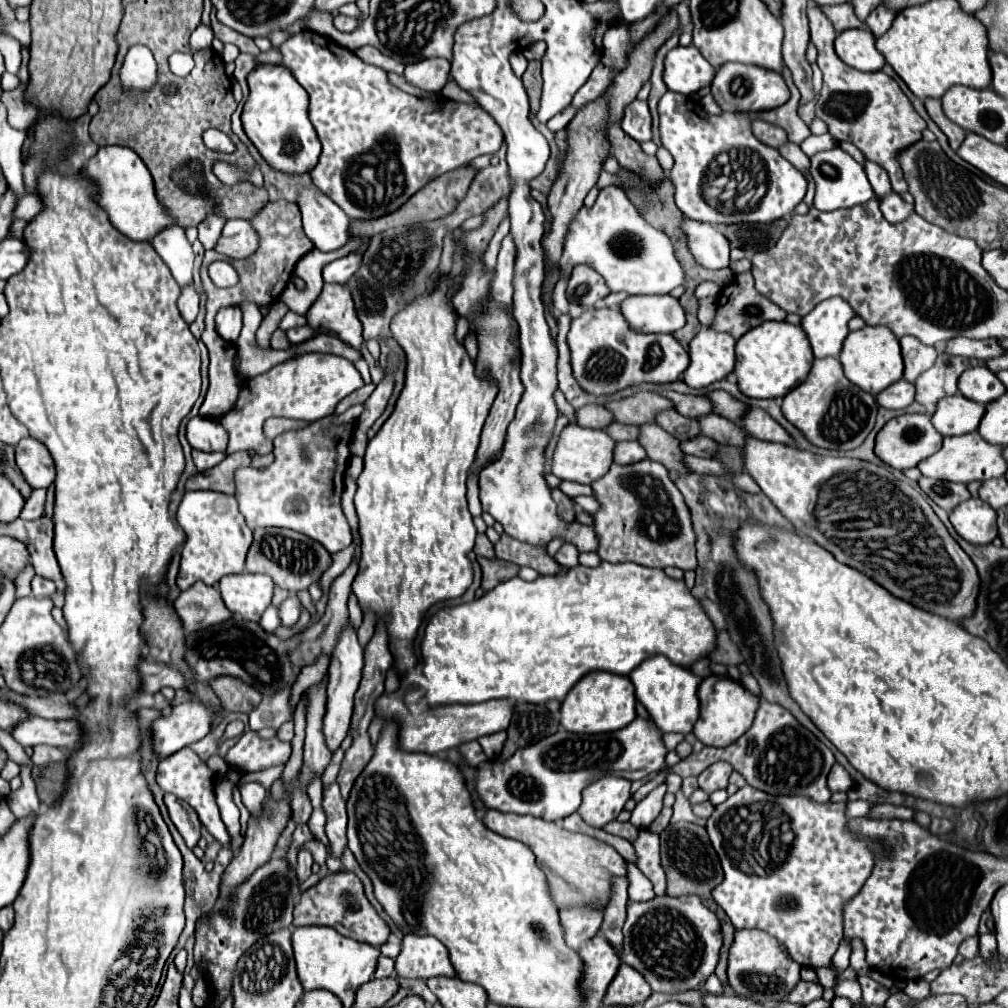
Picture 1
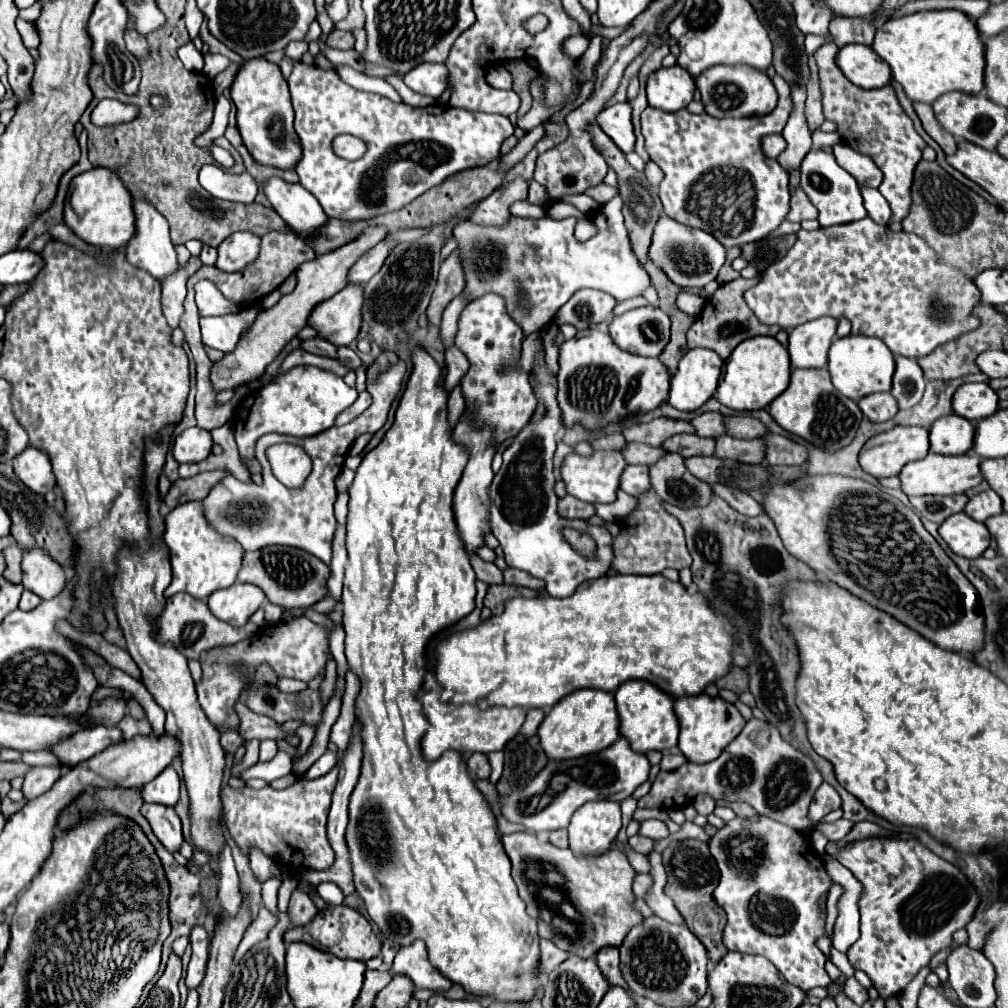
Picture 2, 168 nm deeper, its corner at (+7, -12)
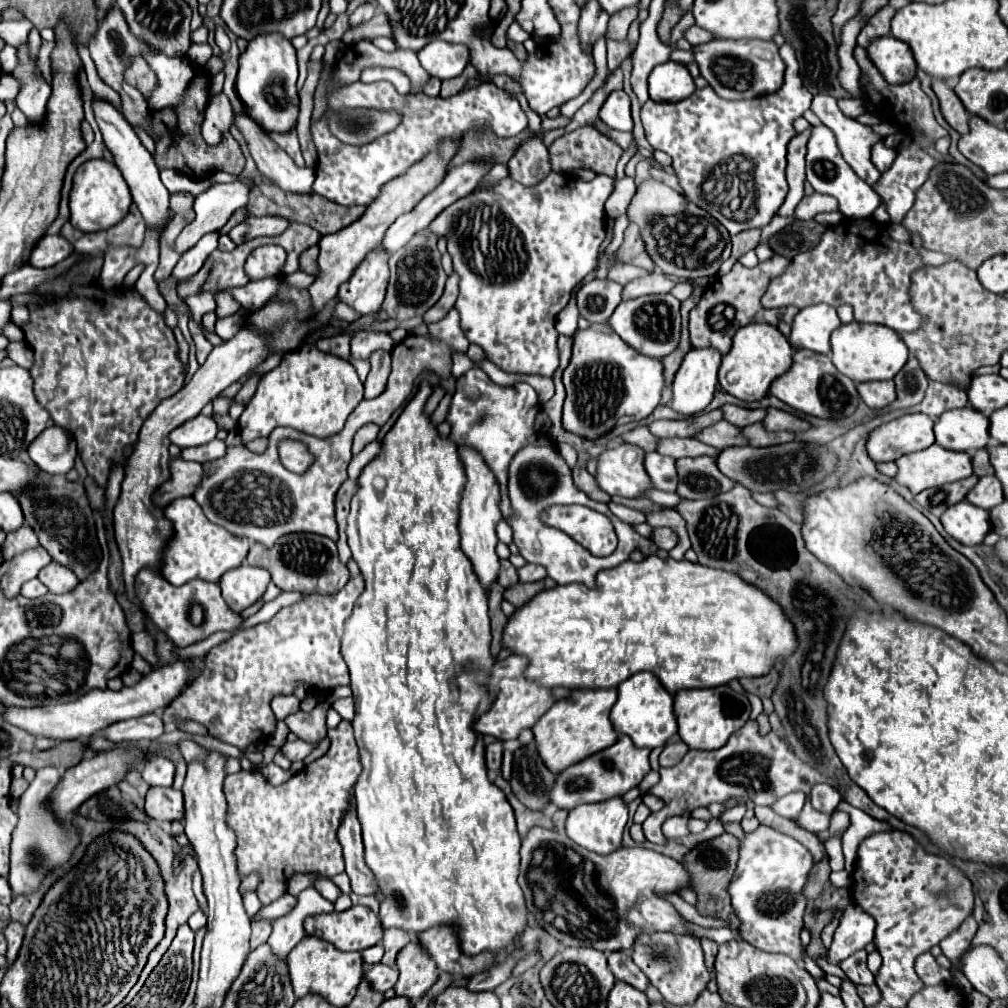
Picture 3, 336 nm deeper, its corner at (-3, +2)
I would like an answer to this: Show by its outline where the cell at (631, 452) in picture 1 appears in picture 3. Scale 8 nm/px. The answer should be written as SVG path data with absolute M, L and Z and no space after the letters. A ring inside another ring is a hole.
M658 452L646 454L646 472L652 478L654 488L666 490L666 492L676 492L678 486L678 476L676 476L676 460L670 456L662 456Z

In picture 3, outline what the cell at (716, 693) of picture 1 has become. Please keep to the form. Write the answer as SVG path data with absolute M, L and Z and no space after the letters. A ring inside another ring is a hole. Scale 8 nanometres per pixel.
M730 686L682 690L674 696L674 714L678 720L678 734L694 750L716 750L726 744L732 732L740 730L750 716L750 702L746 696L736 694Z

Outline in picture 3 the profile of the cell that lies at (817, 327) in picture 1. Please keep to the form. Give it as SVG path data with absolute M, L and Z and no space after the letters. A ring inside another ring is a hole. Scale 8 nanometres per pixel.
M826 304L806 306L796 314L788 342L794 350L808 348L812 352L830 354L830 334L838 326L840 318L836 314L836 308Z

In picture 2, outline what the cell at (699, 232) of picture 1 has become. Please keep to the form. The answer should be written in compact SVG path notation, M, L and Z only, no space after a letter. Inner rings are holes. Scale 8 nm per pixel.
M660 216L654 228L652 246L650 246L650 258L668 274L668 278L682 286L682 288L702 288L708 282L716 280L718 270L726 262L726 248L716 242L708 232L688 228L684 224L676 224L676 220L668 216Z

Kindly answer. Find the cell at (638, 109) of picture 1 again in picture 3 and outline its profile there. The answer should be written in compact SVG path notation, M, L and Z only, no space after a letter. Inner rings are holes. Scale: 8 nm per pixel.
M624 90L612 92L602 104L600 118L606 126L616 130L632 132L632 116L630 116L630 98Z

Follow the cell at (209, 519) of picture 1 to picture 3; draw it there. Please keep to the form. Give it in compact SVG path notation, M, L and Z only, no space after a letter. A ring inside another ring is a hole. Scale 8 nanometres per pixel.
M190 498L174 500L164 508L166 518L172 522L172 538L162 554L160 574L174 586L182 586L190 580L218 582L220 576L232 568L238 568L248 554L248 538L238 538L226 532L222 526L214 526L202 512L202 508Z

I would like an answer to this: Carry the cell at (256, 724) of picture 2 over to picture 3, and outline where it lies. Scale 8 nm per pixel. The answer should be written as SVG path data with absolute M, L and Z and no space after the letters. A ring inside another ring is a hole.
M320 702L316 704L316 708L312 712L296 712L290 714L286 718L286 724L290 728L292 734L296 734L300 740L316 744L320 740L326 738L326 712L328 712L330 704L328 702Z

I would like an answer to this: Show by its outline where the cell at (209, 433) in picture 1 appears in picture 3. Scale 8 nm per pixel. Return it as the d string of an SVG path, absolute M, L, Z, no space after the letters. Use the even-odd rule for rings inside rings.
M198 414L196 418L190 418L184 424L180 424L178 428L174 428L170 432L170 442L180 448L202 446L202 444L214 440L216 432L218 432L218 426L216 426L214 418Z

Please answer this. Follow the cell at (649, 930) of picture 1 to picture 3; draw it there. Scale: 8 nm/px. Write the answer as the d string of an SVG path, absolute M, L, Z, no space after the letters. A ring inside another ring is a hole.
M644 934L634 944L632 960L670 1004L694 1004L710 980L702 946L696 938L690 936L678 938L676 934Z

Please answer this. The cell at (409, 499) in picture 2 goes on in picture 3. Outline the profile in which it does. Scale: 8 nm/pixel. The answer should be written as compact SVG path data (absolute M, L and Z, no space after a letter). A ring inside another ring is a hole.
M424 382L418 394L406 404L400 418L386 434L382 442L382 452L362 470L358 484L360 490L354 494L348 514L348 544L352 550L352 558L358 562L360 572L366 580L366 588L354 604L354 610L344 626L342 636L342 656L350 668L350 688L354 692L354 708L356 716L352 720L356 744L360 750L360 764L362 772L358 782L354 784L354 800L358 806L358 820L362 824L362 838L366 848L366 866L374 872L380 890L386 894L384 902L380 904L380 924L382 928L398 926L408 934L416 934L428 930L438 924L454 924L458 928L458 936L462 942L462 950L470 956L480 954L482 950L502 952L512 946L516 934L522 934L526 926L526 904L522 890L516 882L518 868L520 868L520 836L516 832L514 810L508 804L504 792L488 780L486 764L484 764L484 740L478 732L472 730L474 720L486 714L496 698L494 692L488 690L490 668L494 658L490 654L490 618L488 618L488 598L484 588L474 576L470 560L460 550L460 532L458 532L458 504L466 484L464 466L458 458L456 444L450 438L440 438L436 426L430 418L422 412L426 400L430 396L430 386Z

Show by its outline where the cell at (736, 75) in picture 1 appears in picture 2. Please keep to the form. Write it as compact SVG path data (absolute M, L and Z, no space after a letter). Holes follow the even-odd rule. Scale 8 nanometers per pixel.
M720 66L708 68L696 78L696 88L702 94L702 104L706 112L714 118L742 118L742 116L762 116L776 108L776 88L764 72L744 66Z

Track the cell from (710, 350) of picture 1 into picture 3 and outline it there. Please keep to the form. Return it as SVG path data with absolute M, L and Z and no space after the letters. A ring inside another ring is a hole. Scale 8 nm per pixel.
M690 350L672 382L672 410L694 416L702 412L714 396L720 368L718 350Z

